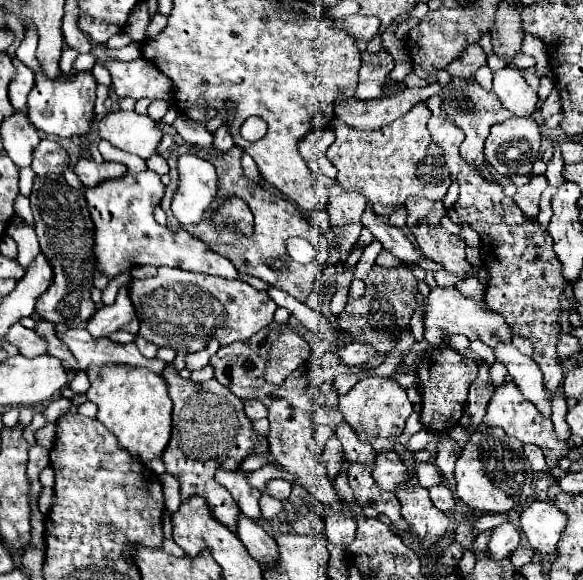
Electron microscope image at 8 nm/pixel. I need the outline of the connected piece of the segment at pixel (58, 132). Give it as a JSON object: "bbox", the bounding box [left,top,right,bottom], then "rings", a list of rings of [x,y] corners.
{"bbox":[17,26,97,138],"rings":[[[29,26],[25,30],[25,38],[21,46],[17,48],[17,58],[27,64],[35,72],[35,88],[29,94],[29,120],[37,130],[43,130],[45,134],[51,136],[61,136],[61,138],[73,138],[73,136],[87,136],[91,132],[91,124],[95,120],[95,88],[97,82],[89,72],[75,72],[73,80],[67,78],[57,78],[51,80],[43,74],[41,64],[35,58],[35,48],[37,48],[37,34],[35,28]]]}

